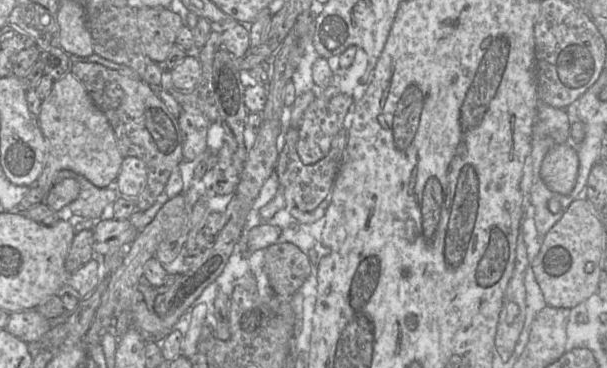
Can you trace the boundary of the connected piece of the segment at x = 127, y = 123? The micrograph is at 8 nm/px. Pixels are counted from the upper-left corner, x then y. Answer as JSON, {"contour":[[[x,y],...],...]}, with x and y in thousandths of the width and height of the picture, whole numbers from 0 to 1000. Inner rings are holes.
{"contour":[[[152,168],[115,174],[114,196],[135,223],[155,283],[178,321],[198,418],[203,427],[226,427],[241,448],[241,500],[222,543],[226,573],[245,568],[257,546],[269,560],[278,541],[269,524],[278,478],[303,435],[301,361],[293,321],[278,302],[247,231],[234,217],[214,215]]]}

